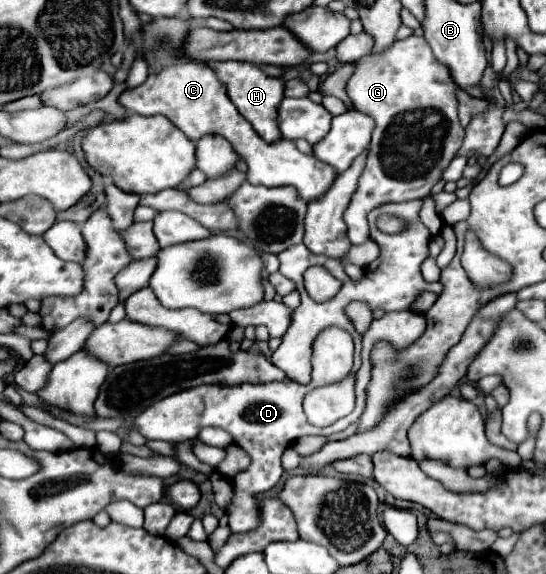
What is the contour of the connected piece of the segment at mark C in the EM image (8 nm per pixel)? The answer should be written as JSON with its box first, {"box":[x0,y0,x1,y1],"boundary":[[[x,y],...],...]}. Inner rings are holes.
{"box":[119,63,337,203],"boundary":[[[177,63],[159,71],[149,67],[147,81],[139,87],[127,89],[119,97],[119,103],[129,113],[165,115],[175,127],[179,127],[193,141],[197,141],[205,133],[225,137],[233,145],[237,155],[245,159],[247,163],[245,175],[247,181],[253,185],[295,187],[297,195],[301,195],[305,203],[311,203],[315,199],[321,199],[337,179],[337,171],[333,171],[333,167],[321,163],[313,155],[303,155],[301,151],[297,151],[293,141],[281,139],[277,143],[265,143],[249,125],[249,121],[245,121],[243,115],[239,115],[239,111],[227,97],[225,85],[217,79],[217,73],[207,65]]]}

